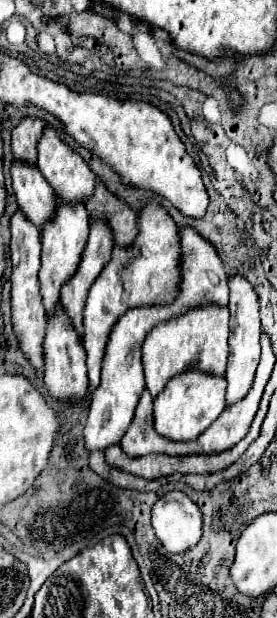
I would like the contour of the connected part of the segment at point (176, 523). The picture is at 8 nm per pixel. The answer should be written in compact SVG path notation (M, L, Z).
M168 492L152 506L152 528L160 544L174 554L192 548L202 536L202 514L184 492Z

